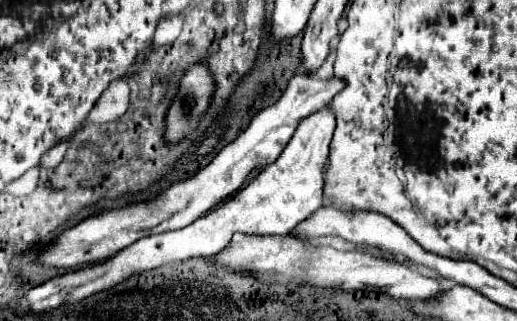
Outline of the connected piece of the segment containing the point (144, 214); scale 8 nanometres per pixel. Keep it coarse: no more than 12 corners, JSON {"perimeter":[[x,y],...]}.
{"perimeter":[[299,71],[233,143],[151,203],[103,211],[43,251],[51,267],[109,259],[187,227],[273,163],[345,79]]}

